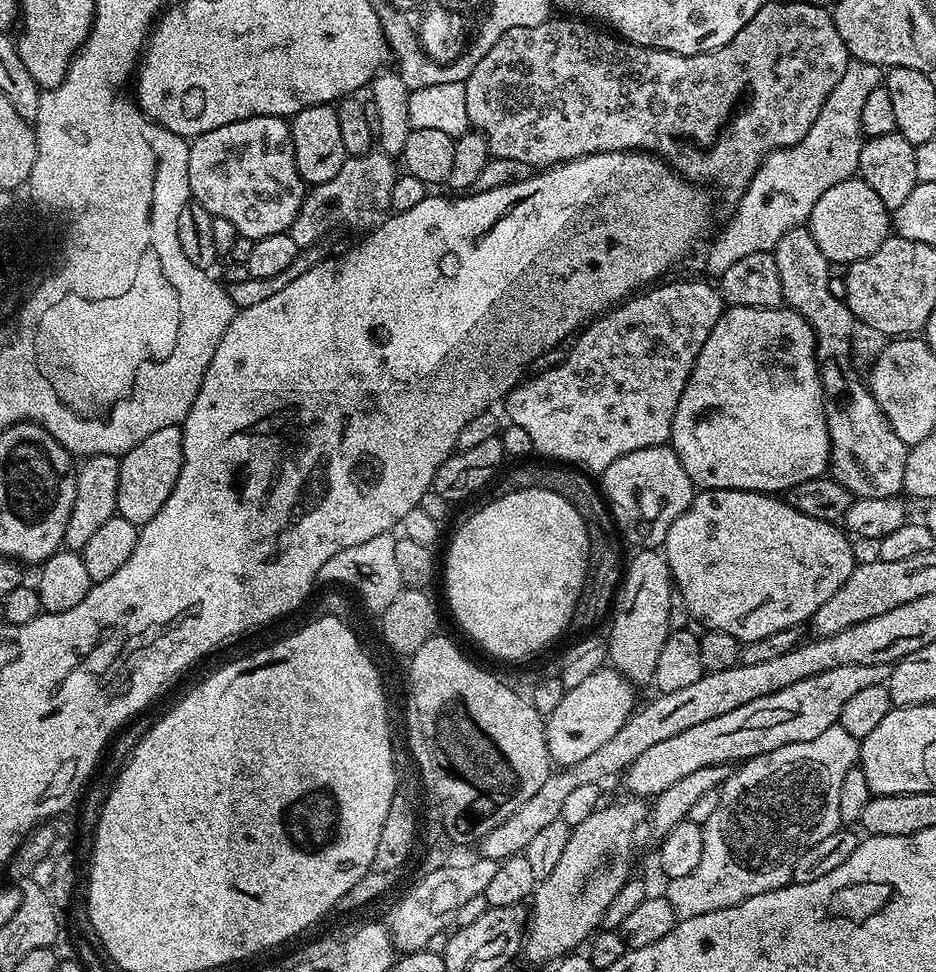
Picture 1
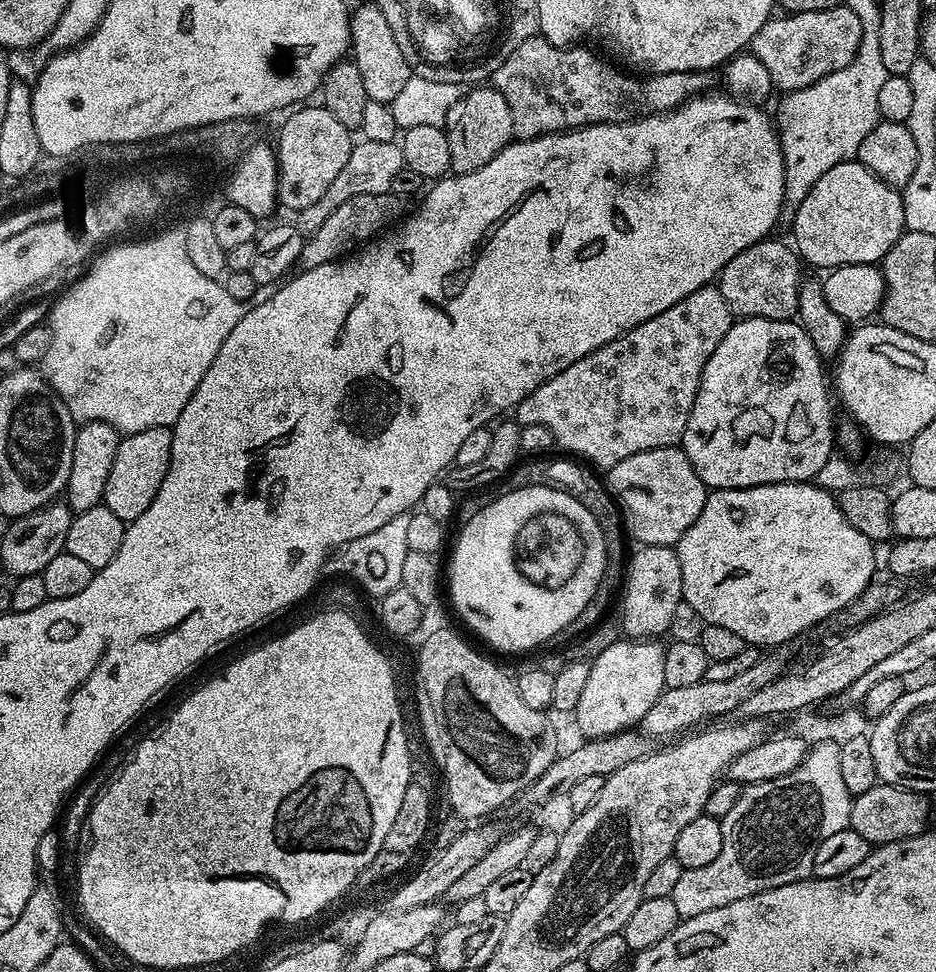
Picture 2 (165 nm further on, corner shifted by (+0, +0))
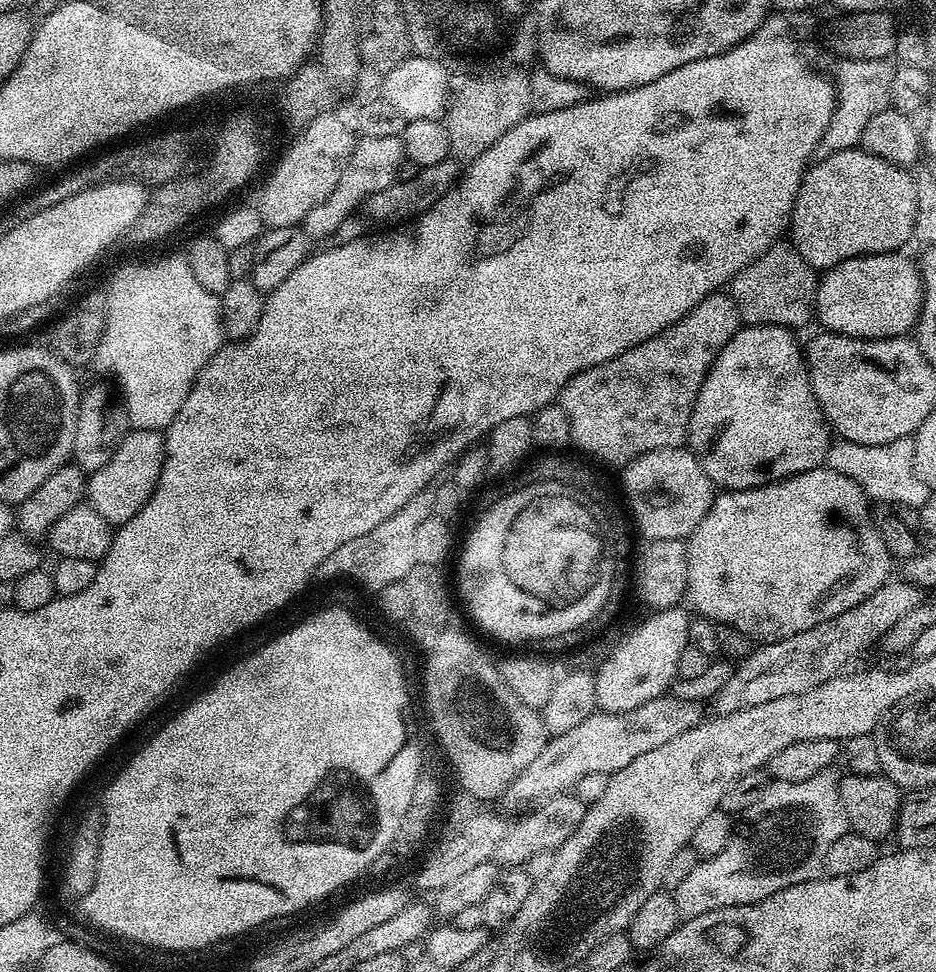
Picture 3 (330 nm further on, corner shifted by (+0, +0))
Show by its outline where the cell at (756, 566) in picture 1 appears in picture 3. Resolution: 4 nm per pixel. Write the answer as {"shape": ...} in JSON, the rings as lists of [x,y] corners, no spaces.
{"shape":[[[821,466],[803,472],[797,476],[789,476],[786,480],[777,480],[770,484],[763,484],[757,488],[747,488],[746,490],[724,490],[712,501],[710,510],[702,522],[692,531],[692,535],[687,537],[688,546],[688,590],[687,599],[692,599],[692,604],[697,609],[699,615],[708,617],[716,624],[729,624],[742,634],[751,636],[756,642],[771,642],[773,640],[785,640],[794,634],[802,634],[802,630],[810,630],[838,614],[842,610],[850,610],[850,606],[858,606],[874,590],[878,590],[889,579],[888,563],[890,557],[878,530],[872,521],[870,511],[870,500],[865,495],[863,489],[855,484],[848,477],[836,473],[834,469]]]}

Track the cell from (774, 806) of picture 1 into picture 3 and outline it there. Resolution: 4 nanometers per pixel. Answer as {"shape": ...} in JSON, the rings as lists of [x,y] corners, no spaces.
{"shape":[[[831,771],[806,778],[806,782],[772,782],[768,789],[750,806],[750,810],[740,813],[735,821],[730,846],[722,854],[714,854],[701,859],[690,870],[688,877],[674,890],[678,910],[684,920],[693,920],[710,910],[722,910],[726,906],[756,904],[760,900],[778,894],[778,890],[817,879],[824,872],[826,850],[842,834],[850,831],[846,810],[840,801],[840,786]]]}

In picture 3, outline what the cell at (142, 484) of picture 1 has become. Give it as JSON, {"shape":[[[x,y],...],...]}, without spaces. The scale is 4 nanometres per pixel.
{"shape":[[[141,428],[129,431],[128,436],[120,443],[114,458],[102,466],[102,470],[91,473],[86,480],[86,500],[106,522],[119,526],[130,522],[146,506],[154,494],[164,469],[165,437],[154,430]]]}

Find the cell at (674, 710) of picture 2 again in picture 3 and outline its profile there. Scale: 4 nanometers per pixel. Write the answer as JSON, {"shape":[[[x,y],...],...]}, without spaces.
{"shape":[[[665,694],[642,706],[634,706],[634,710],[598,710],[586,718],[586,722],[574,726],[574,730],[566,730],[566,734],[549,739],[542,754],[538,754],[538,758],[534,758],[534,762],[530,762],[530,766],[526,766],[526,770],[514,778],[509,800],[516,806],[526,804],[529,800],[543,802],[571,793],[586,774],[611,774],[622,770],[622,766],[630,766],[634,758],[642,758],[642,754],[670,742],[670,738],[678,738],[678,734],[686,734],[686,730],[699,724],[706,716],[706,712],[700,708],[703,707],[695,700]]]}

